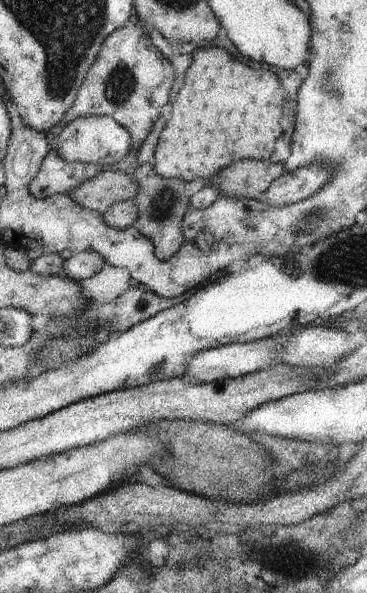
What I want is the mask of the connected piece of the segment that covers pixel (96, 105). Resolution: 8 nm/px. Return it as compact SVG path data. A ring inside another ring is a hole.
M129 23L125 27L114 30L103 41L99 56L93 66L87 71L81 88L77 93L73 106L65 113L59 126L55 125L47 135L52 139L59 136L61 127L69 124L72 120L79 117L100 117L103 115L114 118L131 137L131 150L137 152L145 140L151 126L161 114L161 108L169 102L169 92L175 80L175 70L169 64L170 60L165 60L160 50L152 43L149 35L140 24Z

